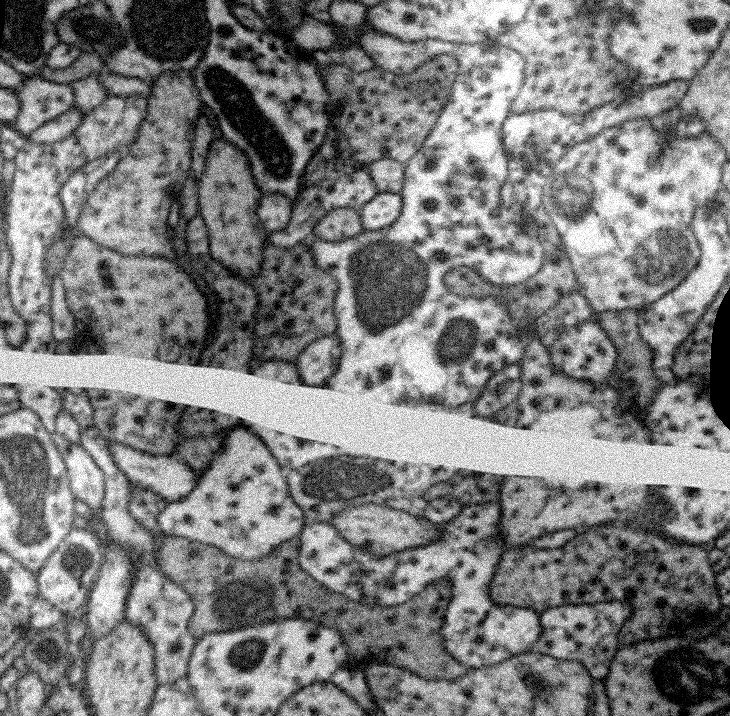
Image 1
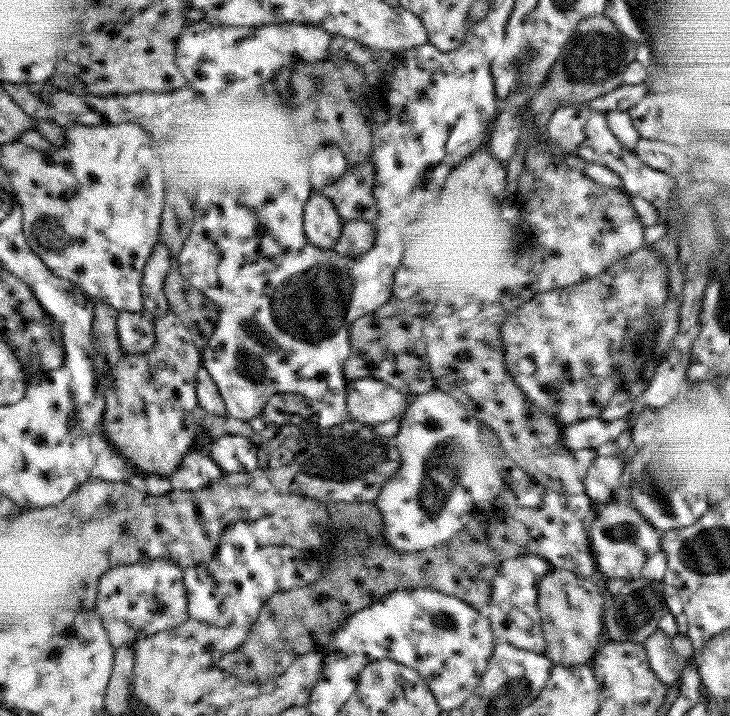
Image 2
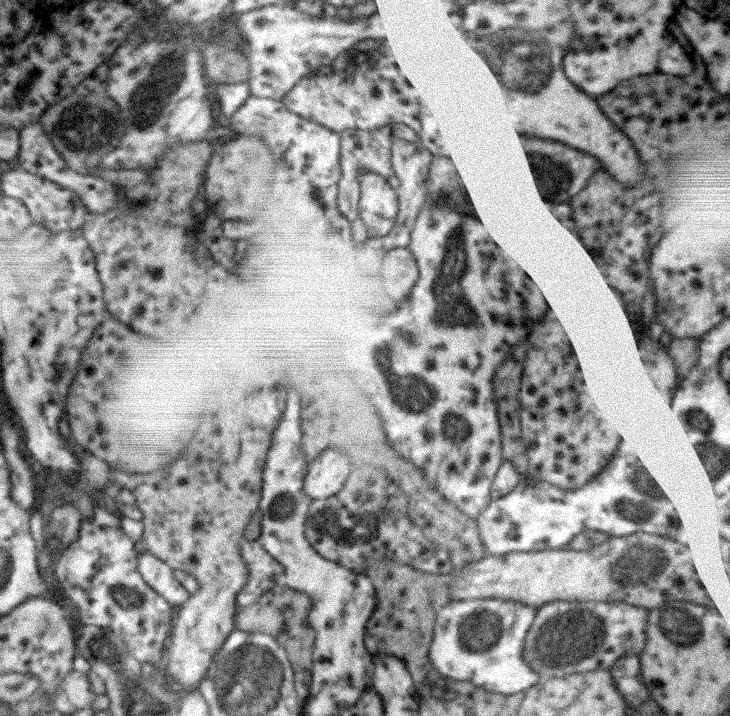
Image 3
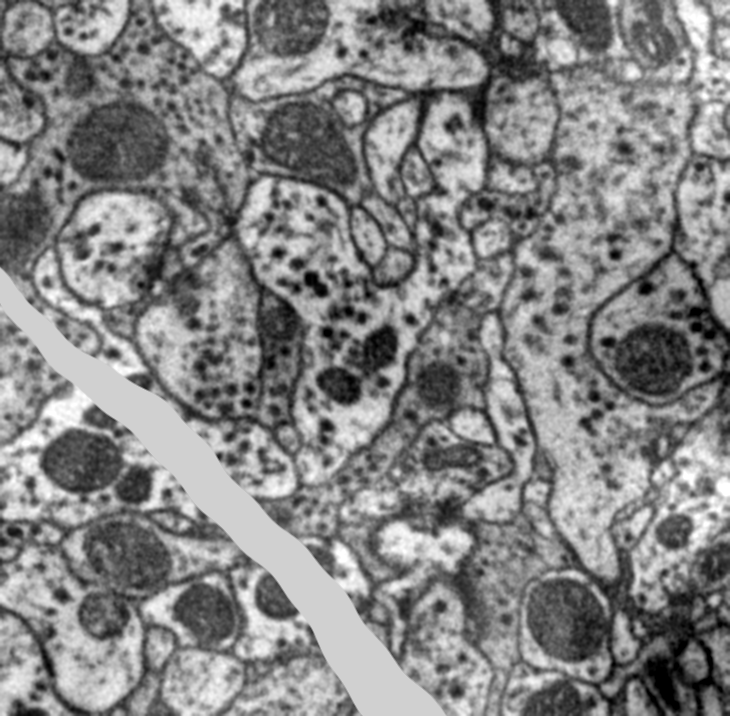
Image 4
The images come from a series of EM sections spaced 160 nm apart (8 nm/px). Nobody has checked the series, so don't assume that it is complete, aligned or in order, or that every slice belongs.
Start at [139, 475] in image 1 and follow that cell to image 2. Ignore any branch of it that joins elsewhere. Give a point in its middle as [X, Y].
[590, 434]

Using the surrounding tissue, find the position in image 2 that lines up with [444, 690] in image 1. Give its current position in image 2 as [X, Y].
[256, 682]

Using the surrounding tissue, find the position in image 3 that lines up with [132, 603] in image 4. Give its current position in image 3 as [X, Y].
[636, 611]

